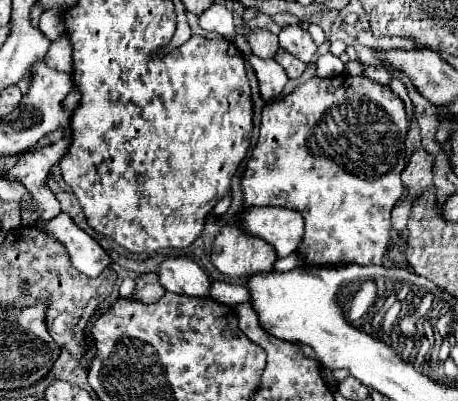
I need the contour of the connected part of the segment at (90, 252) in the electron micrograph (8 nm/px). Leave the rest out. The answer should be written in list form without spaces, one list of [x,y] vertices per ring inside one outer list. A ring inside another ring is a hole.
[[[60,213],[50,221],[40,219],[34,221],[32,225],[40,231],[54,235],[54,239],[62,243],[64,249],[68,251],[72,265],[88,277],[100,275],[102,269],[106,269],[112,263],[108,253],[86,231],[82,231],[68,213]]]

